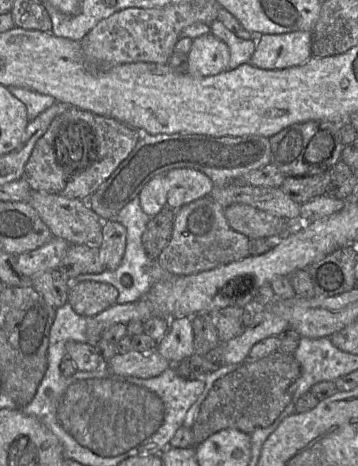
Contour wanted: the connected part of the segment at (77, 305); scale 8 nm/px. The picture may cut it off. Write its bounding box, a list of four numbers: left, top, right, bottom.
[68,281,118,318]

